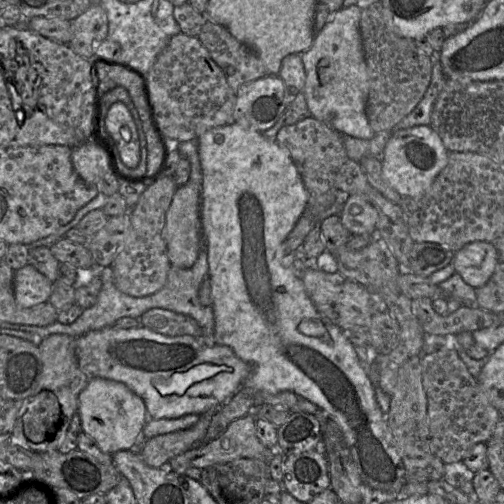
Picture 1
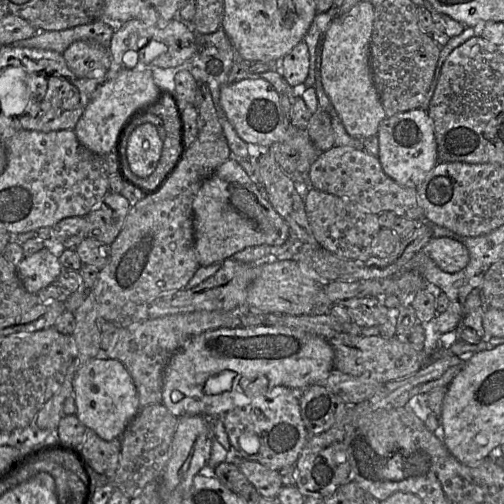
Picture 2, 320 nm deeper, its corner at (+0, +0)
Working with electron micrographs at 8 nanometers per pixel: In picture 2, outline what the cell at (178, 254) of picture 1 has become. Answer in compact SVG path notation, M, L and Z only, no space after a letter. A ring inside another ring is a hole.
M232 157L221 164L197 192L193 200L193 228L200 266L223 262L247 247L280 246L291 236L288 224L270 204L263 184L256 185Z

